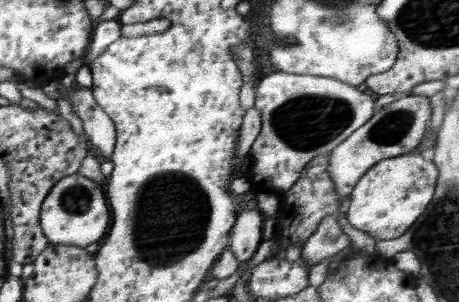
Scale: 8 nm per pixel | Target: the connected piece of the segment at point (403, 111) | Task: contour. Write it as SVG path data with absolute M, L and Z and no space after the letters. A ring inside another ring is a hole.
M406 94L397 100L386 104L379 113L362 128L359 128L349 139L339 144L329 155L330 177L334 182L336 199L341 203L354 192L355 185L365 176L367 171L382 160L408 154L417 149L425 137L425 125L429 125L429 117L432 115L429 97L423 95Z

